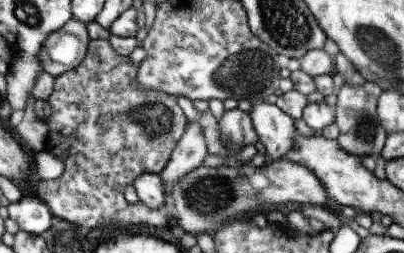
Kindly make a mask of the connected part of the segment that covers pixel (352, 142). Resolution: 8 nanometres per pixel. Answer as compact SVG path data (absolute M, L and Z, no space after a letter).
M347 82L338 89L336 97L334 122L339 129L336 139L339 148L359 159L368 155L379 155L388 134L377 118L377 99L366 93L361 85L351 85Z

